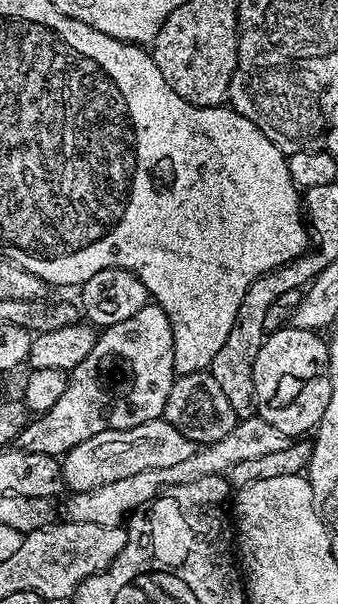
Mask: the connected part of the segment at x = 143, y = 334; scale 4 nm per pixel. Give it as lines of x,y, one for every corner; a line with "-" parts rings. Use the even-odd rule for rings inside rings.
147,302
143,308
136,310
136,314
132,314
132,318
116,322
99,335
96,346
92,346
92,354
88,354
88,358
84,358
84,362
80,362
80,366
69,373
69,383
64,394
56,398
56,406
27,423
18,435
17,447
24,452
61,458
72,450
72,446
80,446
80,442
101,432
128,430
159,419
164,410
164,402
168,402
168,390
172,390
175,375
174,339
168,314
164,314
159,304

